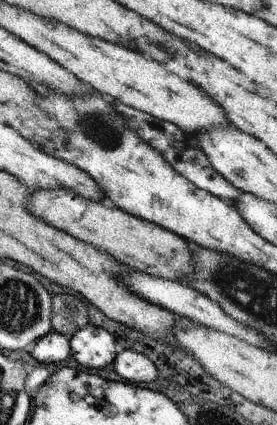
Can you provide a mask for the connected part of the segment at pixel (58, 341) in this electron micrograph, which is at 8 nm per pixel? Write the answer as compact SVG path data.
M52 331L46 337L39 338L30 348L27 357L34 364L58 364L71 356L69 340L59 332Z

